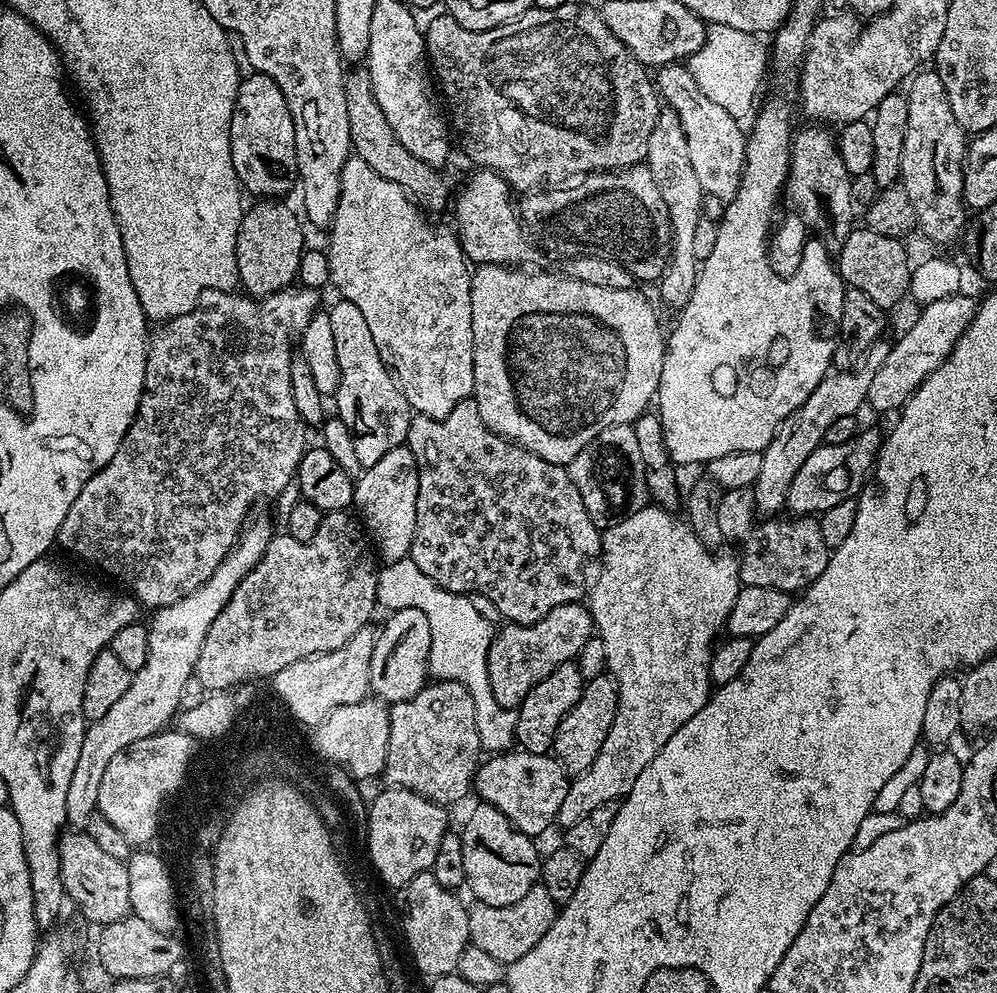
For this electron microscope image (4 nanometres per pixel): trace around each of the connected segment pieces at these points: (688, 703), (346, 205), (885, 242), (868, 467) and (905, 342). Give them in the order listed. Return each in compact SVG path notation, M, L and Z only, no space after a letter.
M647 506L636 511L629 511L628 514L629 516L622 517L617 524L609 523L603 529L600 537L600 555L598 557L600 573L596 576L596 585L593 588L591 585L590 588L592 622L595 631L598 633L598 639L604 643L604 649L608 655L607 671L618 686L618 710L614 714L614 726L610 726L610 730L606 734L606 742L602 742L602 750L598 750L598 758L594 758L594 762L590 762L590 766L585 772L579 773L569 783L566 798L562 798L562 810L558 810L556 818L559 827L564 830L578 822L582 822L582 818L586 818L591 812L602 807L606 802L623 800L627 796L630 786L634 786L634 781L638 779L638 774L642 774L642 770L646 770L646 766L650 766L650 761L654 759L654 754L658 754L658 750L662 750L662 746L666 746L666 742L670 742L670 738L674 738L674 734L678 734L678 730L682 730L682 726L686 726L686 722L690 722L690 718L694 718L694 714L698 714L698 710L702 710L702 706L706 706L708 697L714 691L708 664L712 661L714 645L717 643L716 635L725 631L728 615L734 606L734 598L738 598L742 587L739 559L733 553L732 556L724 551L717 554L713 549L702 546L702 542L698 542L698 538L690 525L683 519L675 520L672 517L673 513L669 509L659 506Z
M349 155L340 171L338 210L334 214L330 231L327 233L329 236L326 251L330 262L331 287L333 289L336 287L343 299L354 302L354 306L358 306L358 310L362 310L362 315L366 318L366 326L370 330L371 337L374 338L374 346L378 346L378 354L383 358L392 377L396 379L396 384L402 390L413 413L441 420L446 418L446 414L450 414L450 410L454 410L454 406L458 406L458 402L472 396L472 387L474 386L474 334L472 333L472 303L470 302L472 272L464 251L460 249L459 239L453 238L451 235L449 235L450 237L443 236L438 229L428 225L428 220L423 215L427 216L418 207L416 201L402 190L402 186L382 178L382 174L374 174L374 170L370 170L370 166L366 166L366 162L362 162L360 156Z
M867 226L853 227L838 253L838 271L848 288L857 288L866 294L870 302L885 310L891 310L903 296L909 295L913 265L908 264L908 252L894 236L871 232Z
M860 430L850 442L821 444L806 462L802 462L802 470L794 474L794 482L790 482L788 491L787 511L797 517L812 516L830 510L830 506L838 506L838 502L859 497L874 471L881 443L881 433Z
M957 294L950 298L942 298L938 302L930 302L919 309L920 317L905 330L897 344L893 343L886 354L886 362L878 366L874 378L870 378L867 407L876 412L892 412L903 408L920 387L920 384L938 366L946 362L946 358L954 350L958 338L968 329L968 323L978 307L977 301L965 294Z

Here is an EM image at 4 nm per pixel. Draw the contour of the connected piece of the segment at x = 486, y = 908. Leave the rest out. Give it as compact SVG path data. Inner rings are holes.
M537 882L518 902L510 906L490 906L479 902L473 903L468 908L468 921L470 922L470 940L478 950L484 950L502 965L515 964L518 958L522 958L550 930L550 926L556 921L558 906L554 898L544 889L544 885Z

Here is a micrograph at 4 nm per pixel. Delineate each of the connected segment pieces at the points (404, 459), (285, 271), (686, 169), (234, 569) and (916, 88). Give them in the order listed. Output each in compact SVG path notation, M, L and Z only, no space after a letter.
M406 444L394 447L381 461L357 477L353 487L353 507L360 512L359 519L383 563L405 560L411 553L417 496L417 460Z
M264 198L253 208L249 207L240 219L236 239L236 262L238 264L238 284L247 295L253 298L276 296L282 289L296 280L298 262L302 258L306 241L300 229L302 220L280 202Z
M671 110L661 111L660 117L654 122L654 130L648 143L647 166L650 174L654 174L654 182L658 182L658 190L662 194L662 202L666 202L666 210L672 227L672 258L668 261L663 276L658 281L660 296L673 310L686 306L690 294L696 285L698 275L698 256L696 260L696 235L700 232L700 211L704 208L706 197L702 190L702 182L694 175L694 166L690 163L690 150L686 150L686 134L682 130L682 122Z
M266 517L249 519L236 539L235 548L226 554L226 558L222 558L218 570L214 570L209 580L170 607L159 608L153 613L152 624L148 626L146 662L139 671L133 673L130 686L110 706L103 718L89 723L85 729L77 765L74 766L70 780L70 790L66 790L66 821L73 829L84 829L86 822L97 815L98 789L102 786L103 771L110 764L110 758L127 751L134 742L156 735L169 725L168 719L177 715L184 686L193 677L202 642L214 618L233 597L242 578L260 561L273 535L274 529Z
M920 70L907 81L906 95L910 111L906 118L906 142L902 142L902 166L899 183L910 194L910 202L918 217L919 231L924 231L936 244L952 244L964 228L964 154L966 151L966 133L958 126L954 110L950 110L950 98L942 78L935 70Z

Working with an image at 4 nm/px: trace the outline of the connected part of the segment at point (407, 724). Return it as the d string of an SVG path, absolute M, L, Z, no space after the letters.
M453 680L433 681L406 702L389 707L390 742L382 773L389 787L411 792L445 808L465 798L482 758L477 711L470 692Z

